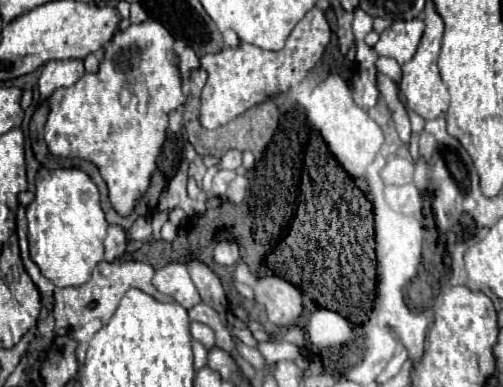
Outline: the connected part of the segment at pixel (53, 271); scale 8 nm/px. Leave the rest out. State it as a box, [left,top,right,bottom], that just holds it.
[26,168,108,288]

